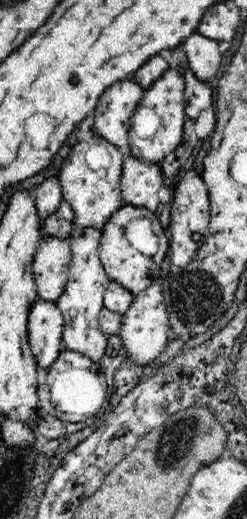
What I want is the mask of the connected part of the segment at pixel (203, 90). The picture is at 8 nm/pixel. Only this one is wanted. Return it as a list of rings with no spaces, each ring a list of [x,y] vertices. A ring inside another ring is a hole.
[[[173,47],[170,51],[172,51],[174,62],[177,64],[174,68],[181,72],[181,76],[185,79],[185,114],[187,119],[195,121],[203,110],[212,107],[213,90],[210,83],[204,82],[203,79],[199,79],[192,73],[191,67],[188,66],[187,54],[177,50],[177,47]]]

